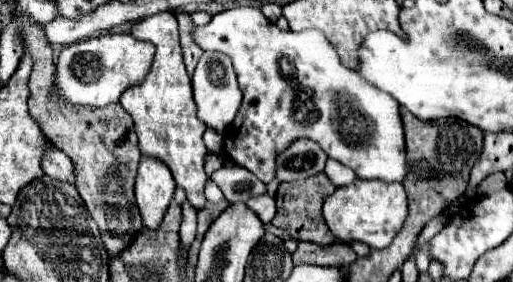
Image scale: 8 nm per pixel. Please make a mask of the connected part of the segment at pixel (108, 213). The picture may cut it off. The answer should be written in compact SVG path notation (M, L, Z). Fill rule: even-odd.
M26 19L22 35L24 47L30 49L34 57L34 69L28 79L30 115L38 123L44 137L58 149L62 149L74 163L76 189L100 229L104 249L110 257L118 257L122 251L126 251L126 247L132 245L140 229L144 229L134 199L134 179L142 153L138 149L138 137L134 133L132 117L120 103L110 103L102 109L54 103L50 99L50 85L54 75L52 49L42 35L42 25L30 23Z

